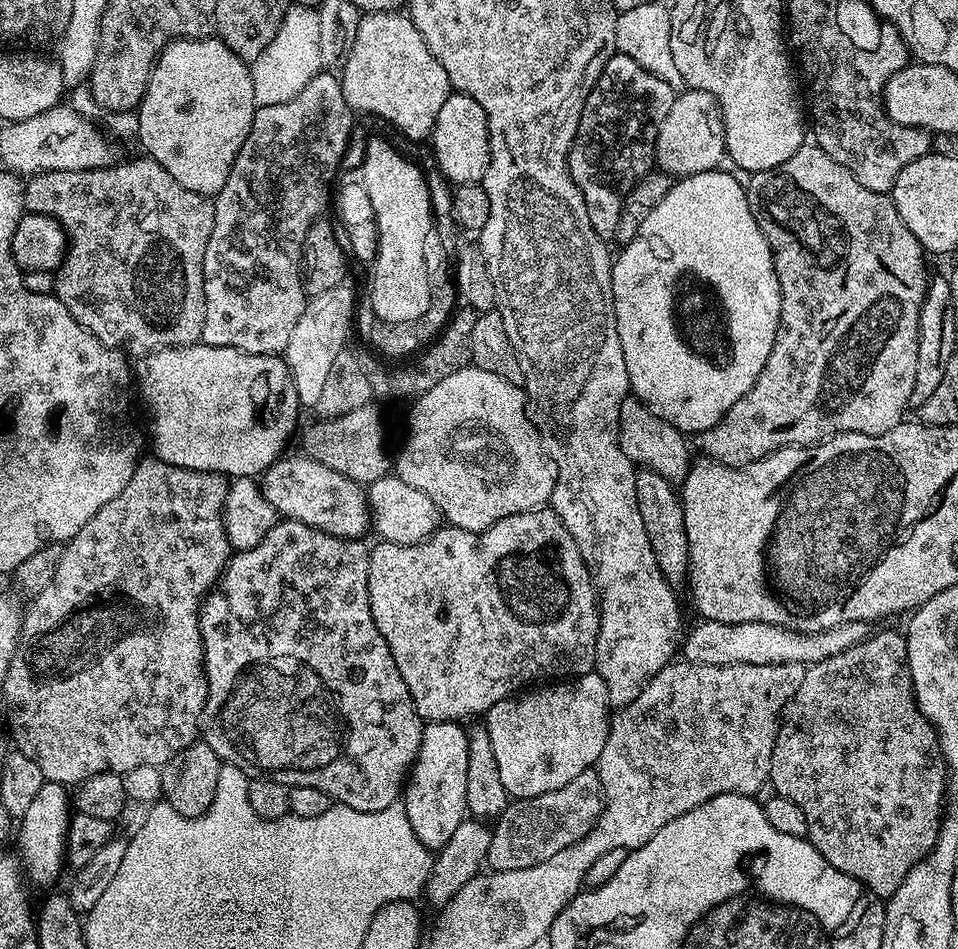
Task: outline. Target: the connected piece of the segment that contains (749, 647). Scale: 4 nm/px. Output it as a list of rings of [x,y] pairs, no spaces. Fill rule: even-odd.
[[[701,619],[700,625],[689,634],[683,637],[682,652],[683,659],[689,664],[705,664],[706,666],[730,666],[731,664],[802,664],[810,665],[822,662],[834,654],[842,654],[850,646],[860,644],[870,634],[870,628],[865,621],[846,622],[842,626],[834,626],[830,630],[821,632],[795,632],[782,626],[770,626],[764,622],[714,622],[713,620]]]

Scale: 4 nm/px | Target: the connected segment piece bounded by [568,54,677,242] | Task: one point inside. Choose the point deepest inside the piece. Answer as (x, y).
(614, 147)

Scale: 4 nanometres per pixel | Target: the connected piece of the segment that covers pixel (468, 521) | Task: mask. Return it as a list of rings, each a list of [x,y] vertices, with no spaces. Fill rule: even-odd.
[[[469,366],[447,375],[432,390],[417,397],[411,406],[408,437],[400,453],[397,456],[395,453],[394,472],[406,486],[414,486],[414,490],[422,490],[422,494],[430,497],[451,527],[481,532],[510,514],[531,512],[551,501],[556,467],[536,433],[530,404],[521,385],[498,378],[490,370]]]

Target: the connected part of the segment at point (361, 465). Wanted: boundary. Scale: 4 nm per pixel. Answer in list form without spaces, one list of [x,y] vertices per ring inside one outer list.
[[[357,403],[349,412],[321,419],[321,424],[312,424],[304,432],[303,455],[311,460],[346,474],[346,478],[357,480],[362,486],[373,484],[378,478],[389,475],[390,452],[384,449],[384,416],[372,404]]]

